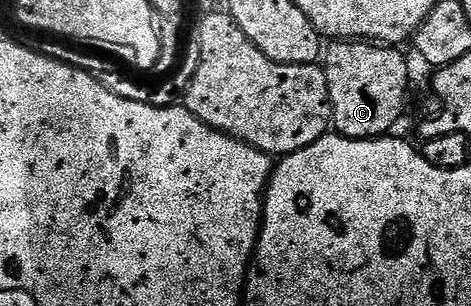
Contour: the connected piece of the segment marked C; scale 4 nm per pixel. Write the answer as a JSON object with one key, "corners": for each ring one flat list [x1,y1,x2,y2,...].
{"corners":[[339,39,330,42,323,51,323,66,327,77,327,89,329,90,329,104,333,110,331,127,338,135,345,135,348,139,380,139,388,136,389,131,401,119,401,114,405,111,405,102,409,99,409,63,405,60,404,50,393,45,382,45,376,41,354,41,352,39]]}

